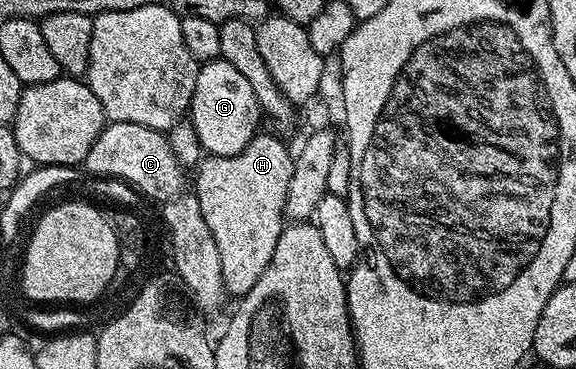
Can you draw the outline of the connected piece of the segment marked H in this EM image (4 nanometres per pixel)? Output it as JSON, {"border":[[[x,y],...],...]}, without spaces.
{"border":[[[265,131],[239,151],[239,155],[230,157],[210,157],[196,166],[197,189],[195,195],[199,199],[199,207],[203,211],[203,219],[207,219],[207,227],[211,227],[211,235],[215,237],[215,247],[219,249],[219,263],[223,269],[225,292],[230,298],[240,299],[251,287],[255,287],[255,279],[267,271],[267,263],[271,263],[271,255],[275,255],[275,243],[279,243],[279,235],[287,224],[285,204],[287,203],[287,186],[291,184],[294,154],[277,137]]]}

